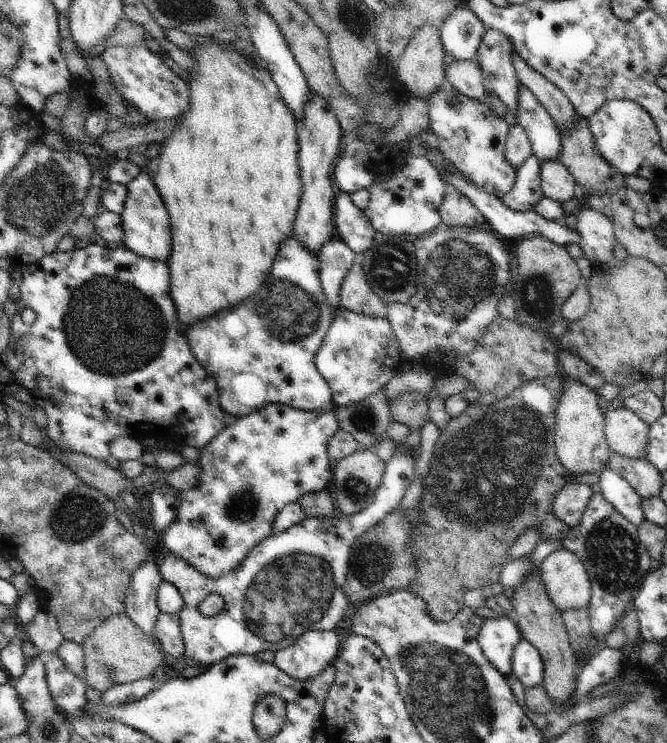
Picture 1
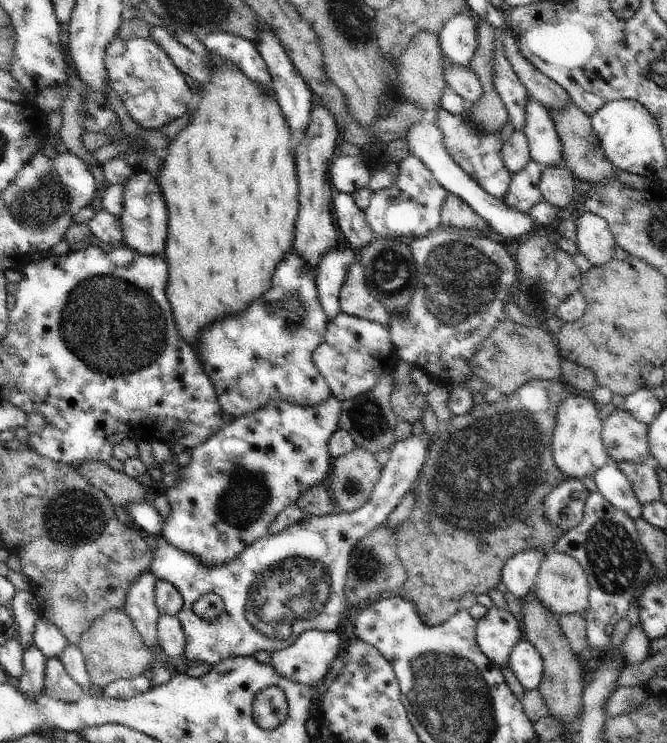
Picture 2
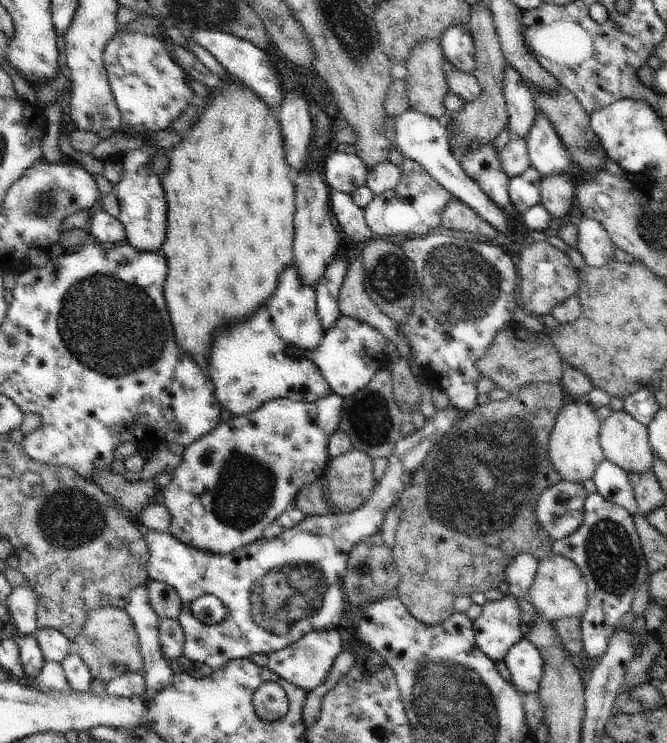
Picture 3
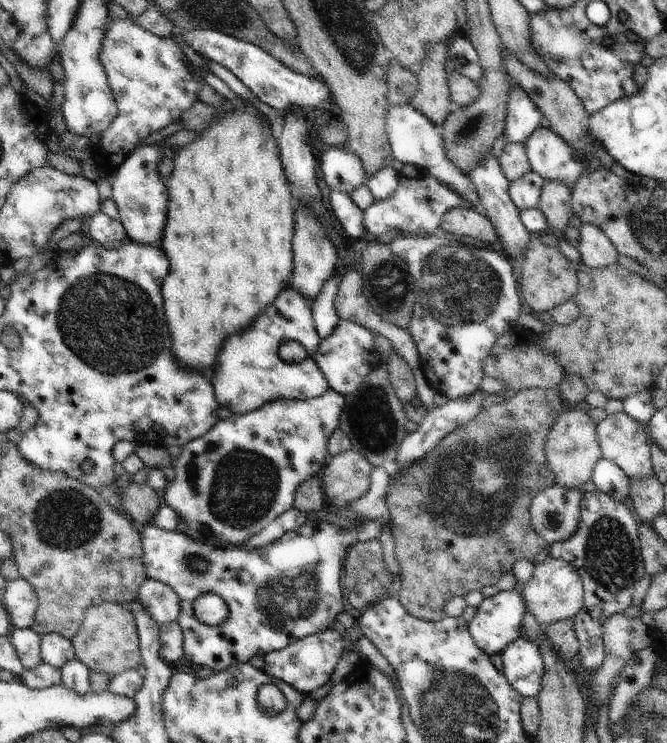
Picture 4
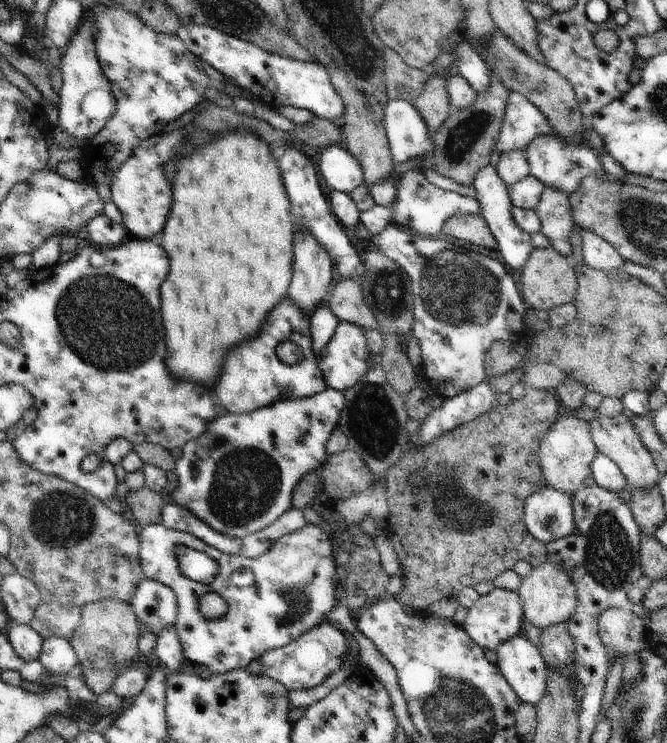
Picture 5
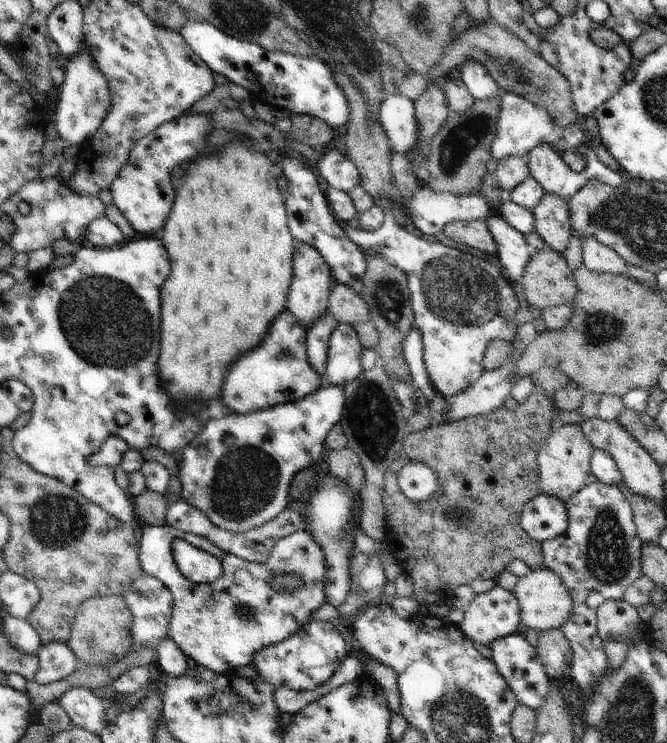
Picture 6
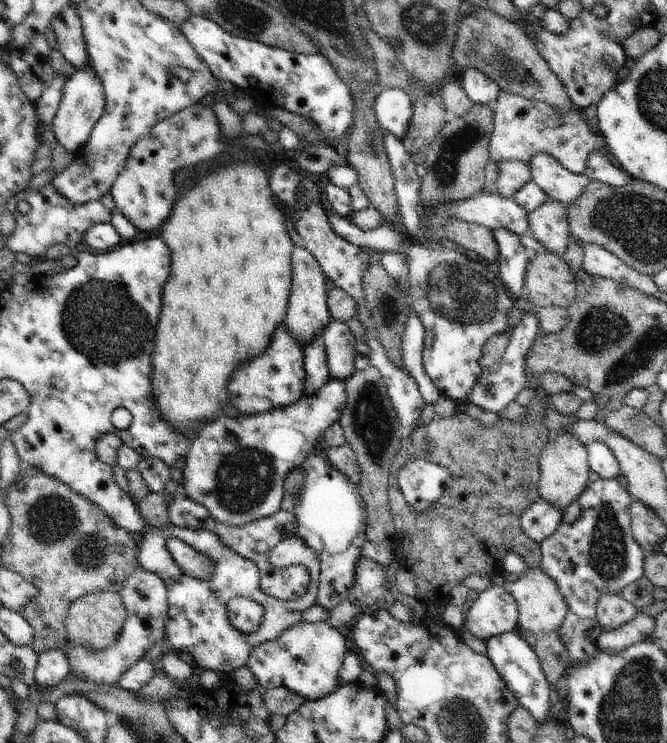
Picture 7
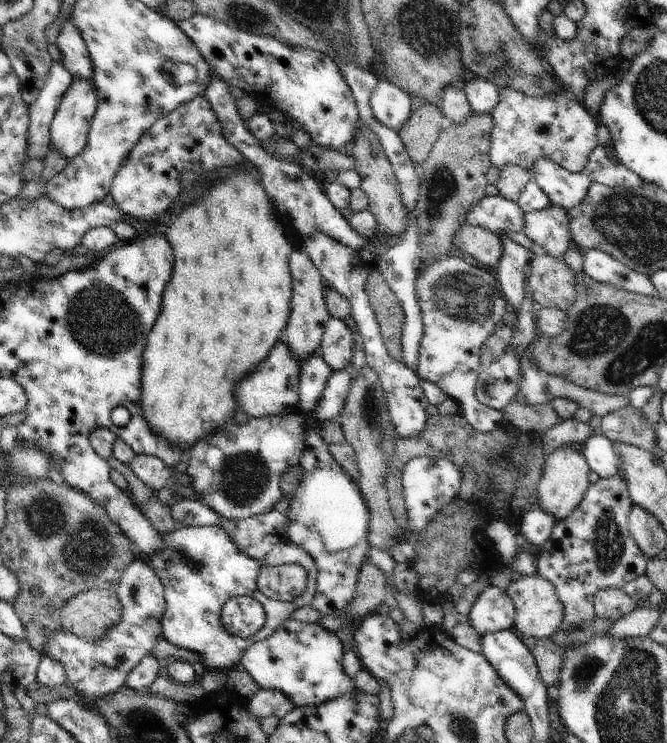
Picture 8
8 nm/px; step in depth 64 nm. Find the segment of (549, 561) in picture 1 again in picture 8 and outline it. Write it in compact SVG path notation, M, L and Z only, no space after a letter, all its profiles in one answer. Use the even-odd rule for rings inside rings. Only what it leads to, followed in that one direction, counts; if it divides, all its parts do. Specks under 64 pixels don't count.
M537 573L524 575L522 578L518 578L516 582L512 581L505 593L512 600L516 610L512 630L519 636L528 635L540 640L551 637L560 629L560 624L562 624L565 616L564 604L560 602L552 582L544 580Z

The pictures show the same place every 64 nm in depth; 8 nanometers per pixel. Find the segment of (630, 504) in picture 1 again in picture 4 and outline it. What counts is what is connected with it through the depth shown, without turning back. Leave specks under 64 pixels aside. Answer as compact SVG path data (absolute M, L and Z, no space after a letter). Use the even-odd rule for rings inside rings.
M600 458L594 464L591 479L598 490L612 496L614 500L624 502L630 495L631 479L610 460Z

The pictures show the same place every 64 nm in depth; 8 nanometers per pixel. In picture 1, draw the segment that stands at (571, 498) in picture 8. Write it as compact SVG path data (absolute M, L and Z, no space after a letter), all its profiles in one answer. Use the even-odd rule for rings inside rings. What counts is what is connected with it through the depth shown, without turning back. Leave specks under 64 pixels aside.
M564 377L565 390L556 410L555 454L572 480L586 473L598 474L607 466L611 454L604 438L606 413L599 395L586 384Z

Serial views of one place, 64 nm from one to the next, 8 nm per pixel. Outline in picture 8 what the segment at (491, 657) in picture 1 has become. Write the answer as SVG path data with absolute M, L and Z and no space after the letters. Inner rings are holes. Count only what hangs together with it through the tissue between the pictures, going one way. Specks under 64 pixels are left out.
M488 585L478 596L468 616L470 624L480 636L486 632L512 630L516 610L508 594L497 586Z

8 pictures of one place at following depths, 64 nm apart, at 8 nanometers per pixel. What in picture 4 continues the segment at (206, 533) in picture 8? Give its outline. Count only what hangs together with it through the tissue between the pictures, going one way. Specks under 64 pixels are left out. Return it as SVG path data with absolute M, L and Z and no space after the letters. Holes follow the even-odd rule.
M307 519L304 526L285 532L278 540L267 545L242 545L228 550L215 549L176 531L146 525L141 536L146 574L148 579L170 585L180 597L181 609L176 621L183 632L185 657L217 673L230 668L230 665L247 663L253 656L264 656L286 648L286 645L305 636L332 628L338 614L348 607L342 592L342 576L349 548L357 542L379 538L383 527L376 520L359 521L350 523L349 527L336 528L326 520ZM193 559L202 559L207 567L198 572ZM208 597L220 599L228 605L229 615L222 624L207 625L196 618L193 602Z

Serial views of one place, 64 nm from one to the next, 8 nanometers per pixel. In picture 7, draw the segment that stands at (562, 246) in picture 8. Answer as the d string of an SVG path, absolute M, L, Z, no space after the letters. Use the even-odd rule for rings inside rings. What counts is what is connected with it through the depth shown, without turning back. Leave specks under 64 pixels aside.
M548 198L529 214L528 235L538 240L548 252L562 257L573 239L568 207Z

